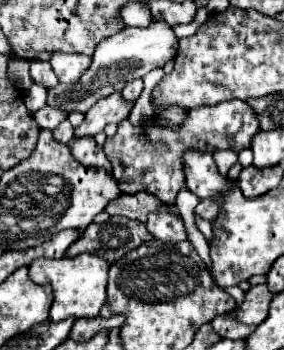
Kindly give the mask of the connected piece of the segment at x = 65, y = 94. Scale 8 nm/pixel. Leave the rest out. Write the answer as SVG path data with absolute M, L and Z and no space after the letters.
M156 20L146 28L124 28L118 34L102 40L96 46L96 52L92 56L90 70L82 76L82 82L78 86L62 86L48 90L48 104L66 112L78 110L88 112L96 100L102 96L108 96L112 92L120 92L130 80L144 78L150 70L162 68L168 60L174 60L178 52L178 38L164 20Z

